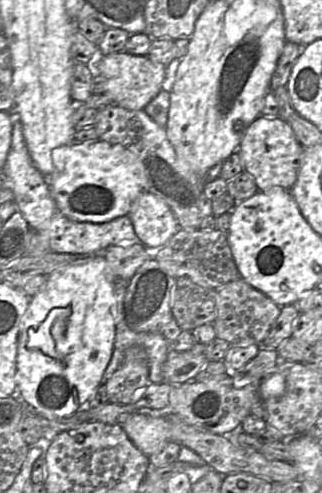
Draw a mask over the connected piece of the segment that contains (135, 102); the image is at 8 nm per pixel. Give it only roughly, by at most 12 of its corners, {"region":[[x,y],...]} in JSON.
{"region":[[116,52],[98,64],[113,104],[144,110],[165,65]]}

